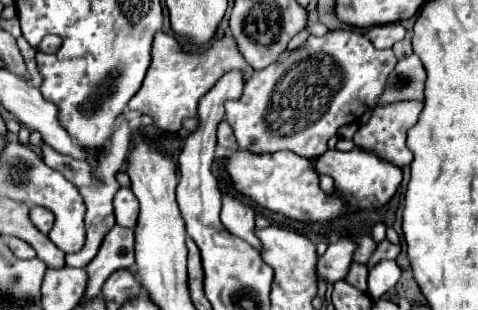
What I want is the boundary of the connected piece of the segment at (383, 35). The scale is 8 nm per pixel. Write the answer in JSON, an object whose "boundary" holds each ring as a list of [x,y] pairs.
{"boundary":[[[384,24],[384,26],[372,26],[368,28],[366,36],[376,48],[392,48],[398,40],[402,40],[406,34],[402,24]]]}

